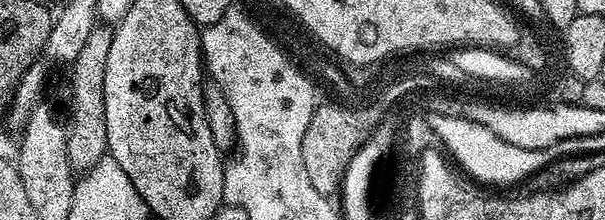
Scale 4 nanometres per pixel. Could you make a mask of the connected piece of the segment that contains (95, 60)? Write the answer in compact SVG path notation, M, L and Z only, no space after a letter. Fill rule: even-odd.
M99 24L94 27L92 36L84 43L84 48L76 56L76 60L69 63L70 70L70 126L66 130L66 147L68 160L75 171L91 170L101 158L107 155L108 128L104 120L104 68L108 68L108 48L112 48L114 31L109 25Z

